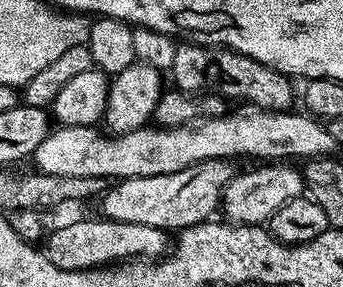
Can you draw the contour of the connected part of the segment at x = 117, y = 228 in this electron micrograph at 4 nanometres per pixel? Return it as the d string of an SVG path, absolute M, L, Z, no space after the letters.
M95 216L82 218L79 222L66 222L51 231L44 242L44 252L56 264L65 270L89 270L95 266L114 264L119 260L134 260L139 256L154 260L165 255L168 250L168 238L163 231L144 224L113 222L110 218Z

